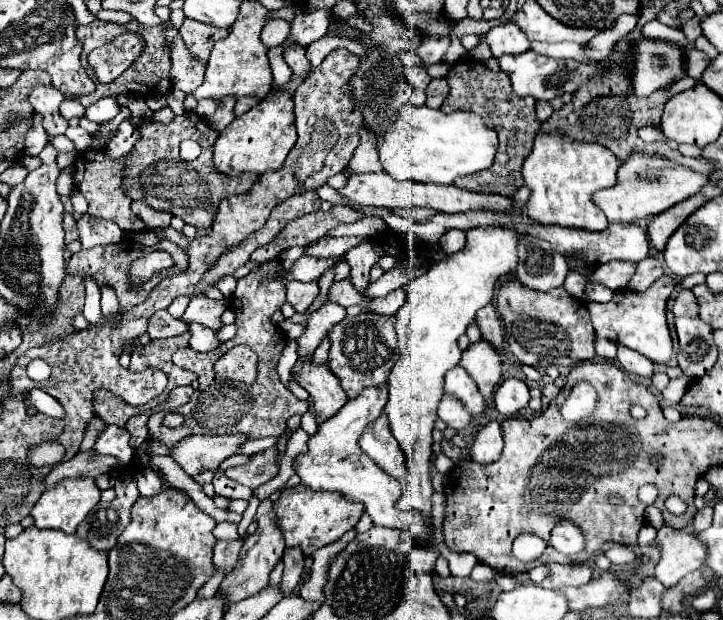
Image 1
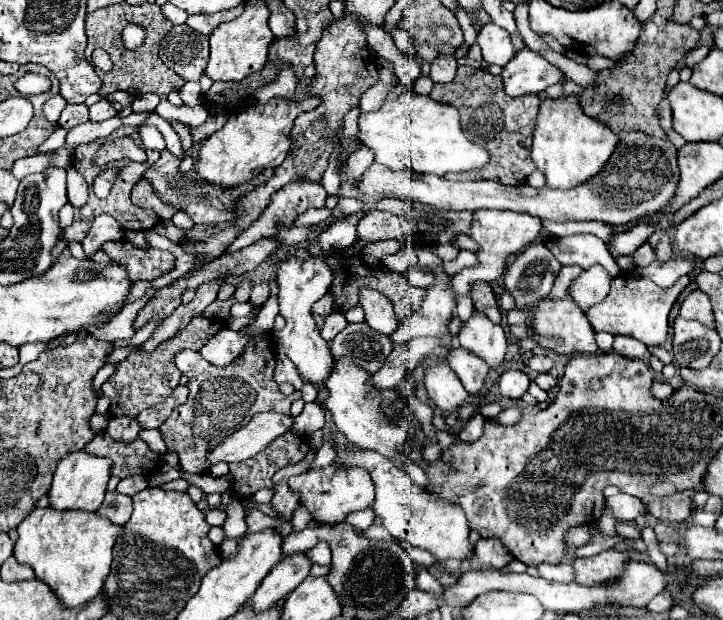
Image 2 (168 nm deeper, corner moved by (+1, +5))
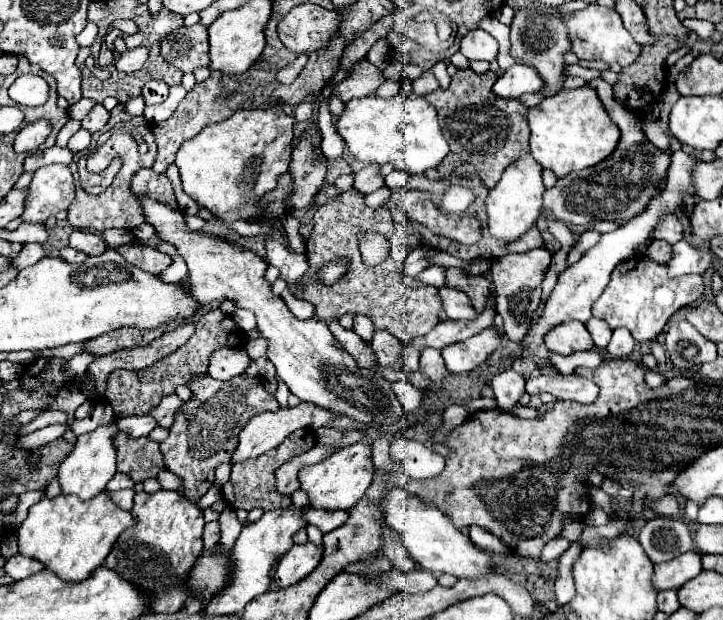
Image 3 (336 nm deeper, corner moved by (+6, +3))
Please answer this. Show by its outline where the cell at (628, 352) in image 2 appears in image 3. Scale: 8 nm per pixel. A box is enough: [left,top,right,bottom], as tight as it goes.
[607,328,635,358]

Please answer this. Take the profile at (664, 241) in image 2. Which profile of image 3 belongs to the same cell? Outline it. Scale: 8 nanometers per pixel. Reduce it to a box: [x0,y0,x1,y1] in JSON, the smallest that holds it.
[653,216,683,244]

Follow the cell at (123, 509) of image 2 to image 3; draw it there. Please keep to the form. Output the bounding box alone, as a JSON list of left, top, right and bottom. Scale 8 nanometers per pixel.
[107,490,135,510]

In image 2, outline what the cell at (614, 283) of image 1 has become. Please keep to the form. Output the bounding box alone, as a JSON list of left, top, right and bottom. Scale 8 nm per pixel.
[634,242,656,268]

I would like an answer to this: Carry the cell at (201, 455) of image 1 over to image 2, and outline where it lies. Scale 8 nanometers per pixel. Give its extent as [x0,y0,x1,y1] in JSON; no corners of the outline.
[208,412,294,464]

